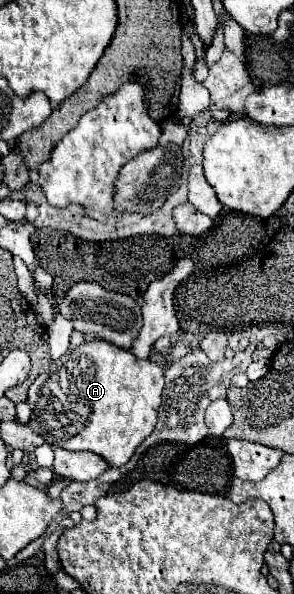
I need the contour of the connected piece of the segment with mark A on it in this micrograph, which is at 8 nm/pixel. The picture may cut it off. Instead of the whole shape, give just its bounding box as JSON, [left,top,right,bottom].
[27,341,165,467]

